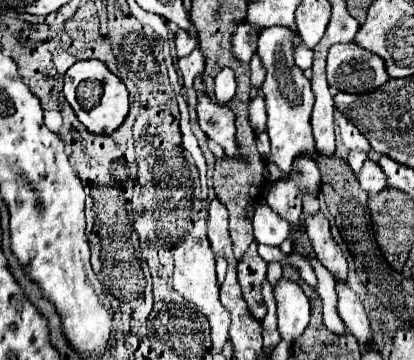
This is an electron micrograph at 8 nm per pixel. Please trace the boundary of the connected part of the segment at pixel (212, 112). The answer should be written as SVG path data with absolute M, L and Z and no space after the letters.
M201 75L195 79L195 89L199 95L197 117L199 117L199 125L201 125L203 133L209 139L217 141L227 155L237 157L239 151L237 151L237 143L235 143L235 117L233 117L231 109L205 97Z

